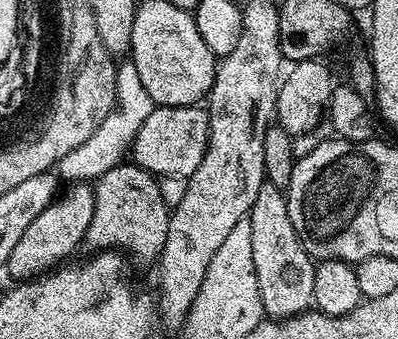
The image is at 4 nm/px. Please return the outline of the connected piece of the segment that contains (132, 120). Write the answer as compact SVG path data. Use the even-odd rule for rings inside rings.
M125 59L124 62L122 60L116 66L115 76L117 77L116 107L86 141L77 148L71 149L57 164L58 176L67 179L66 182L94 181L122 162L135 141L137 129L144 124L146 117L155 106L149 93L145 92L144 86L140 83L135 63L129 59Z

